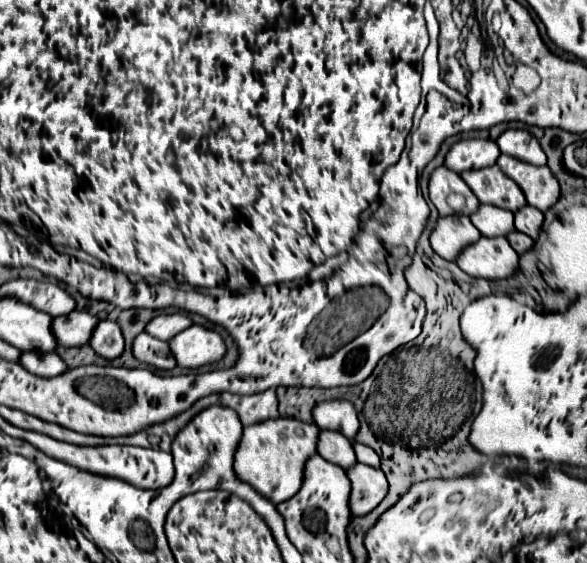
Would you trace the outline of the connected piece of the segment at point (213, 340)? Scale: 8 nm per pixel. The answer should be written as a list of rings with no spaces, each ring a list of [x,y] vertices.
[[[190,326],[170,342],[170,350],[182,368],[200,368],[204,364],[218,362],[226,356],[226,344],[222,336],[204,326]]]

